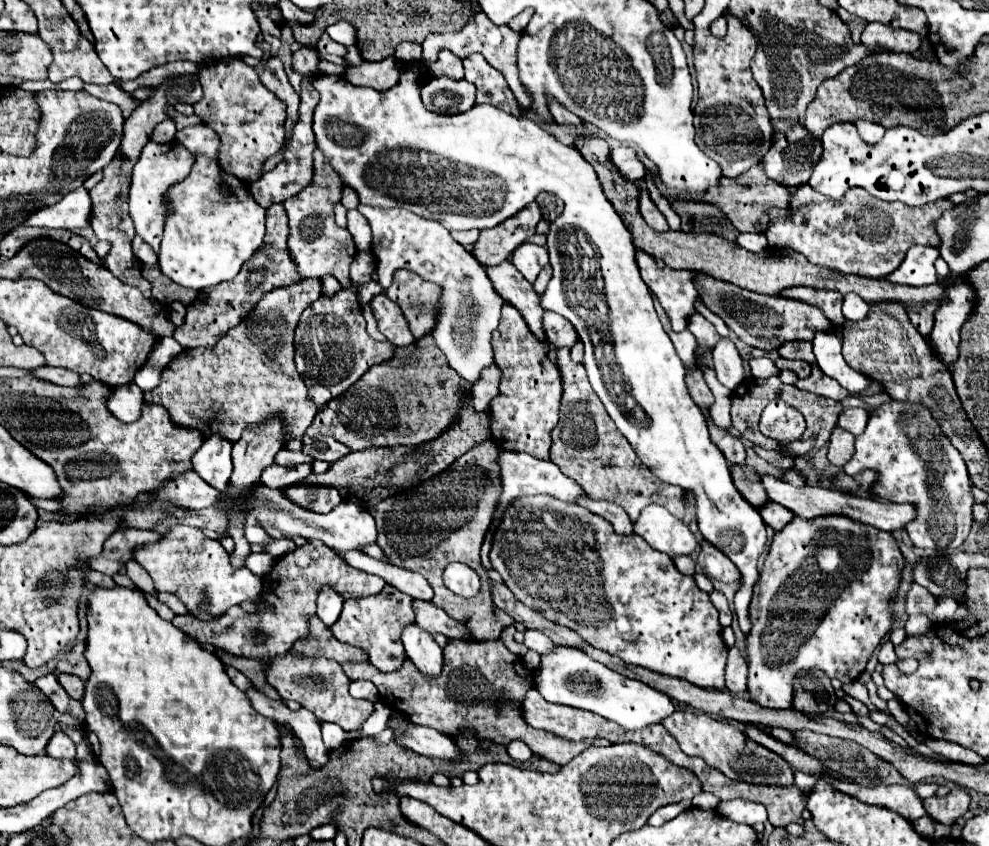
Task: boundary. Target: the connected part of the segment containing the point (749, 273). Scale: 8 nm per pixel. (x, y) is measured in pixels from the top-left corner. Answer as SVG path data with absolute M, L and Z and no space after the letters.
M588 136L588 138L580 138L576 140L576 148L580 150L580 154L594 166L602 188L610 200L610 204L614 206L614 210L618 210L618 216L622 218L622 222L626 224L626 228L632 232L634 236L634 246L646 254L650 254L656 260L664 260L666 266L670 268L684 268L684 270L702 270L706 274L710 274L712 278L736 284L740 288L746 290L754 290L754 292L762 292L762 294L780 294L786 288L794 288L794 286L810 286L810 288L822 288L822 290L836 290L840 294L848 294L854 292L854 276L852 282L848 280L850 274L842 274L842 272L834 272L828 268L820 268L810 264L802 254L792 252L792 250L764 250L760 254L748 252L742 246L738 246L736 242L728 242L722 236L716 234L688 234L688 232L674 232L674 230L666 230L666 232L656 232L650 226L646 226L646 222L642 220L640 212L638 212L638 186L630 180L624 180L616 168L610 162L610 148L604 140Z

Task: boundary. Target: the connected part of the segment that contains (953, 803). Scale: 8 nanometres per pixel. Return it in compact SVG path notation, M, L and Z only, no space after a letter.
M954 786L952 792L948 796L944 796L944 798L938 798L938 796L926 798L924 808L938 822L952 826L960 816L964 816L968 812L970 802L972 802L970 794L964 788Z

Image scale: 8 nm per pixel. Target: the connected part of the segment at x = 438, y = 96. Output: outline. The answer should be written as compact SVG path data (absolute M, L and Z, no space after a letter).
M440 76L424 82L420 96L430 112L462 114L474 106L476 86L466 80L452 80L448 76Z

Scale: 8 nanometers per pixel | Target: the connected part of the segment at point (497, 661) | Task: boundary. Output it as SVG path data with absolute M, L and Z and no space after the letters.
M450 640L444 648L444 672L438 680L428 682L416 670L416 666L406 660L396 672L380 672L372 664L344 664L344 672L350 680L370 680L378 686L382 696L382 680L386 676L386 686L392 692L390 706L402 714L406 714L414 724L422 724L442 734L458 736L462 730L472 730L474 736L482 742L496 742L508 746L512 740L522 740L530 746L534 754L554 762L568 764L574 756L592 746L592 740L564 740L546 730L532 728L522 718L522 700L514 700L506 696L506 690L530 690L534 686L534 674L528 670L522 660L504 662L500 656L496 658L492 652L492 644L496 642L466 642L466 640Z

